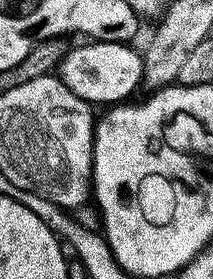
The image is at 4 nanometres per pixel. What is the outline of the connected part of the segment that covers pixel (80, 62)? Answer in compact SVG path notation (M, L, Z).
M100 39L95 43L80 43L76 50L60 65L58 76L64 85L78 95L78 99L93 107L115 107L127 102L136 93L136 88L145 84L144 57L131 44L110 43Z

